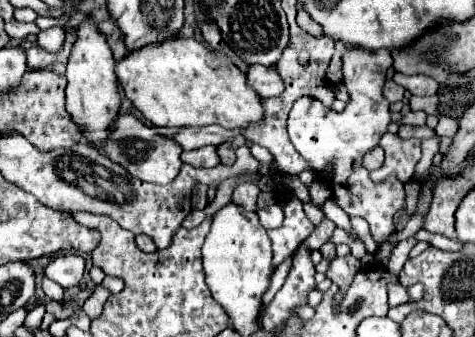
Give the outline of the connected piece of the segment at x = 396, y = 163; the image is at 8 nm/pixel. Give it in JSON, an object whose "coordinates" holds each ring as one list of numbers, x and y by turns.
{"coordinates":[[387,132,381,136,379,146,385,150,385,164,379,170,369,172,369,178,373,182,383,182,387,174,395,174,401,182,409,182,421,158,421,140,401,140,397,134]]}

